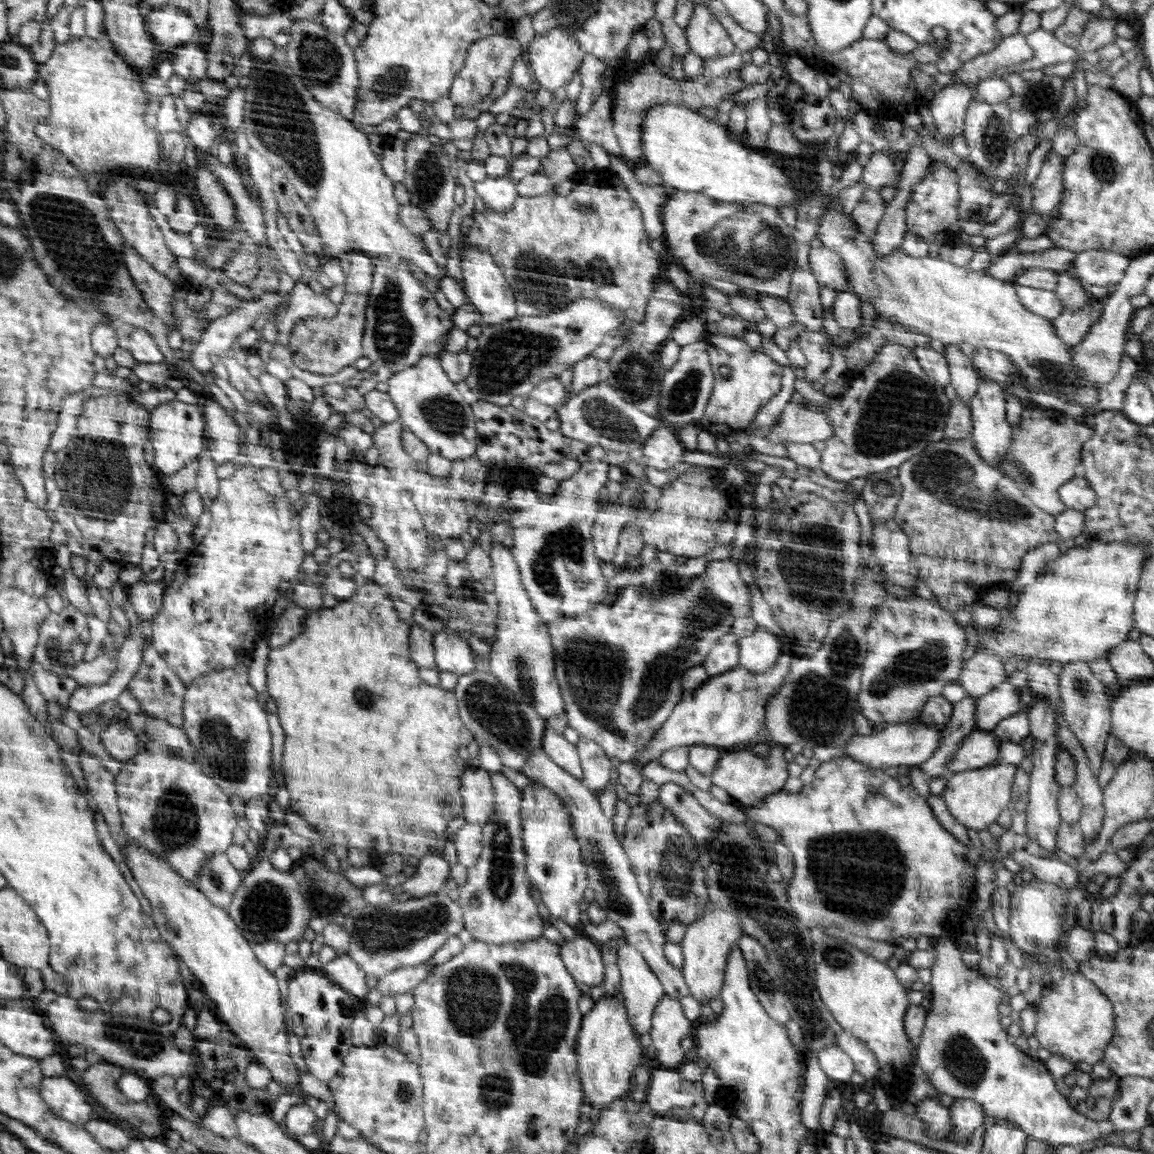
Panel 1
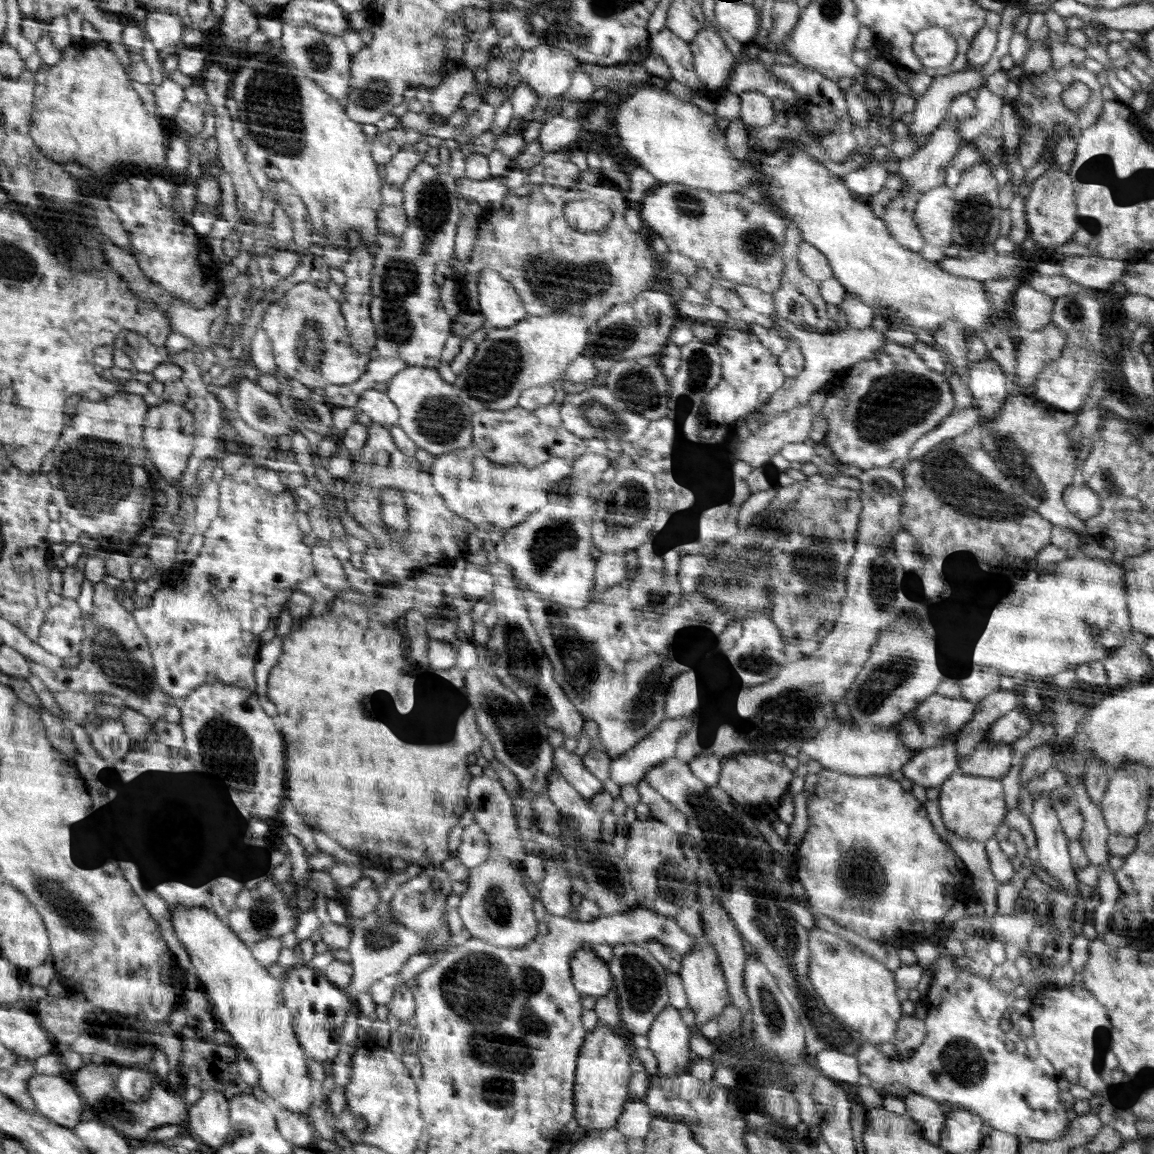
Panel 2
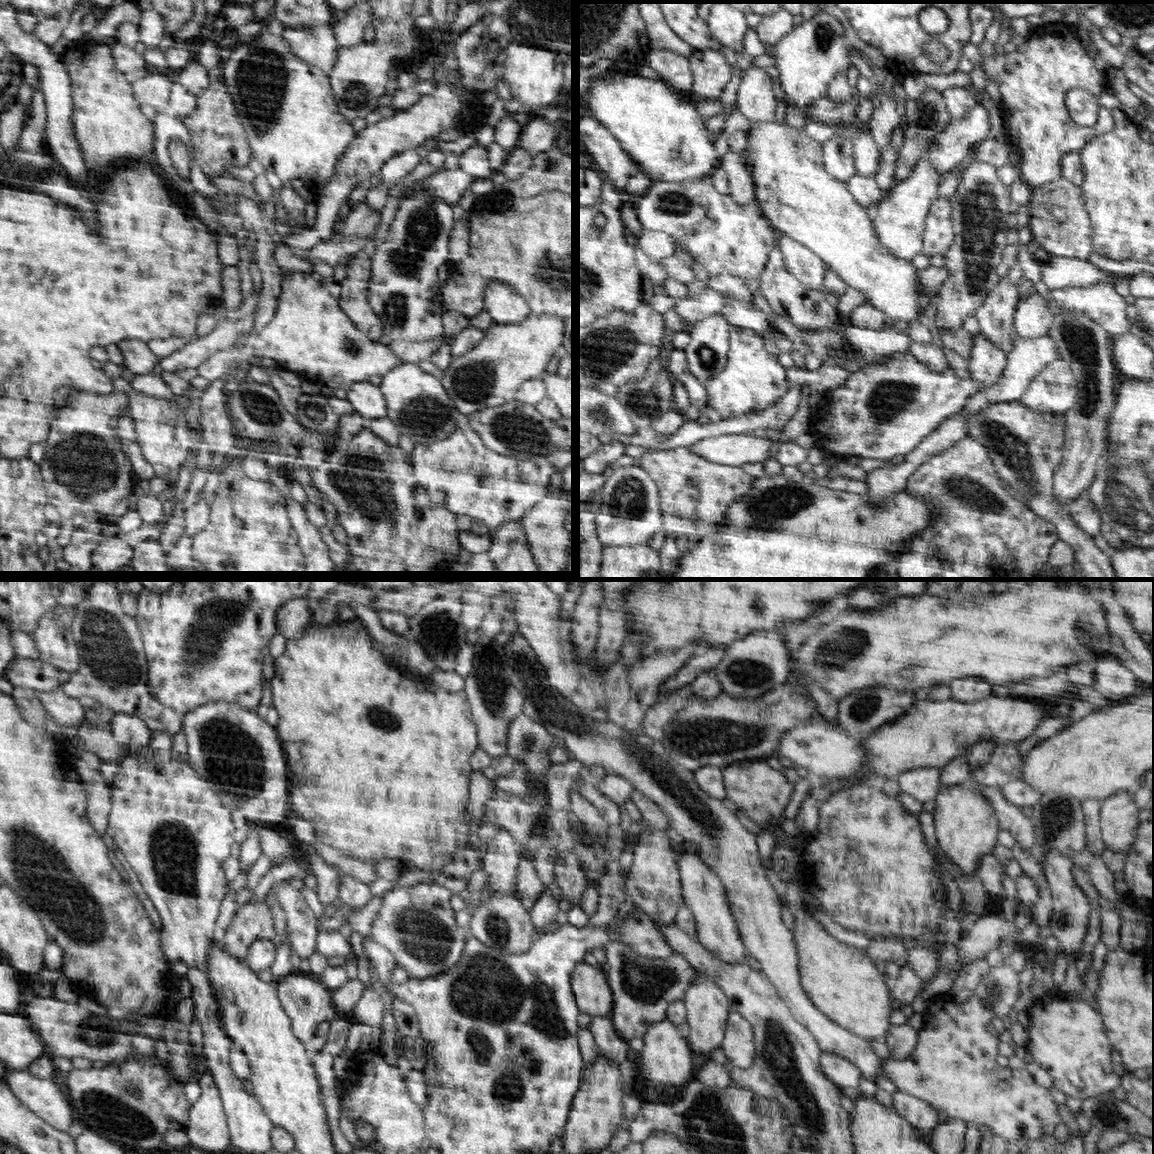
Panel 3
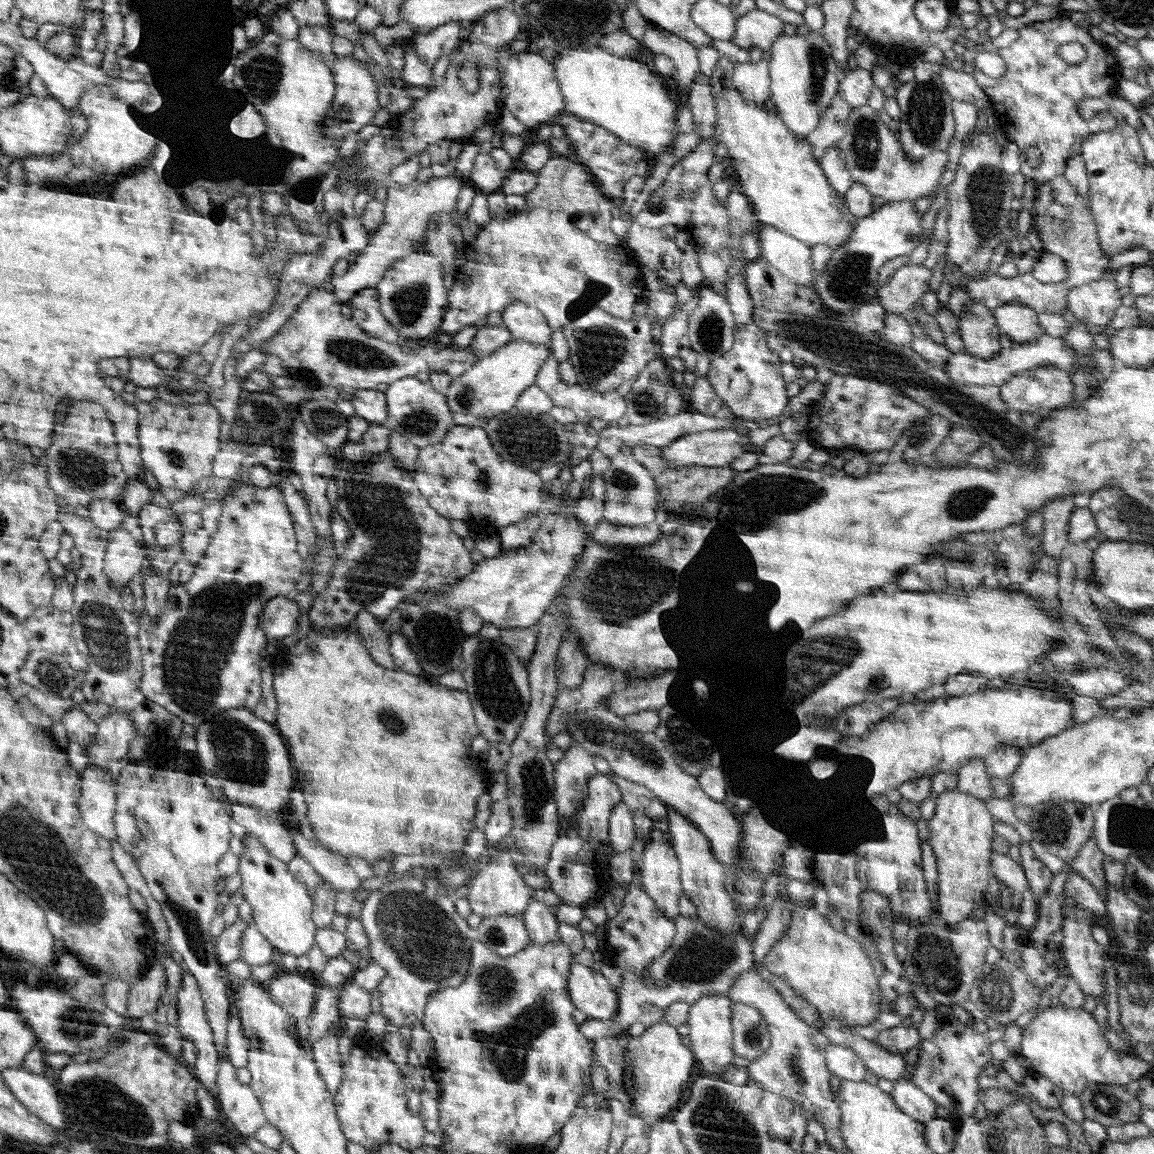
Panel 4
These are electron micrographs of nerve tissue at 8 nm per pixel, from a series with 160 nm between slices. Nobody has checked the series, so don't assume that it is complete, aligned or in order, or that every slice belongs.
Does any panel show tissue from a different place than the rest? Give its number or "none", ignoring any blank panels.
none

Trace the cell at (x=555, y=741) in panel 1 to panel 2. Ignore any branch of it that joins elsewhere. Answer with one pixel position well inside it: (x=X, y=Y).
(x=571, y=766)

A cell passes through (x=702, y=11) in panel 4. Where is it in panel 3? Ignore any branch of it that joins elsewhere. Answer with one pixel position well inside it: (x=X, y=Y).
(x=727, y=23)

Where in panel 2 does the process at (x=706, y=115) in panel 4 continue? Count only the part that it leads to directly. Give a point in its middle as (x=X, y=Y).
(x=713, y=60)

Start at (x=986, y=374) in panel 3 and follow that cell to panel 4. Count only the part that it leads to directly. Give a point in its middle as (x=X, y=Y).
(x=981, y=335)

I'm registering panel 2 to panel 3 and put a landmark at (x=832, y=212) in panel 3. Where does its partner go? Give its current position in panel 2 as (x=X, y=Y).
(x=830, y=209)

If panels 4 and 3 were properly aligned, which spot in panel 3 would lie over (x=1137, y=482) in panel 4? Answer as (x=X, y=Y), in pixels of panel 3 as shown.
(x=1139, y=485)

